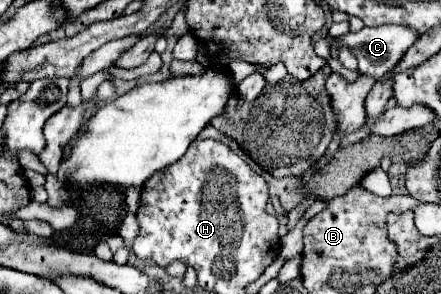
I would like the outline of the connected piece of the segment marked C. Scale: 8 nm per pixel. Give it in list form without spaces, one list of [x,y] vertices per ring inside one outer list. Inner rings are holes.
[[[381,25],[381,27],[363,27],[357,33],[349,31],[347,35],[341,37],[329,37],[329,47],[337,51],[349,47],[353,55],[359,59],[359,73],[379,81],[391,73],[393,65],[397,65],[397,61],[401,59],[401,53],[405,53],[405,49],[409,49],[409,45],[413,45],[415,39],[417,33],[413,33],[413,29],[405,29],[401,25]]]

